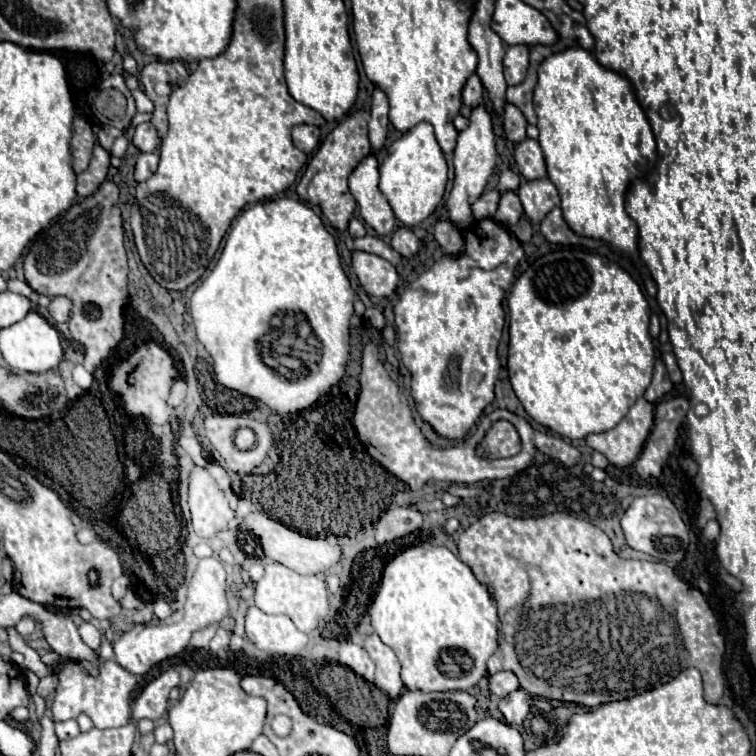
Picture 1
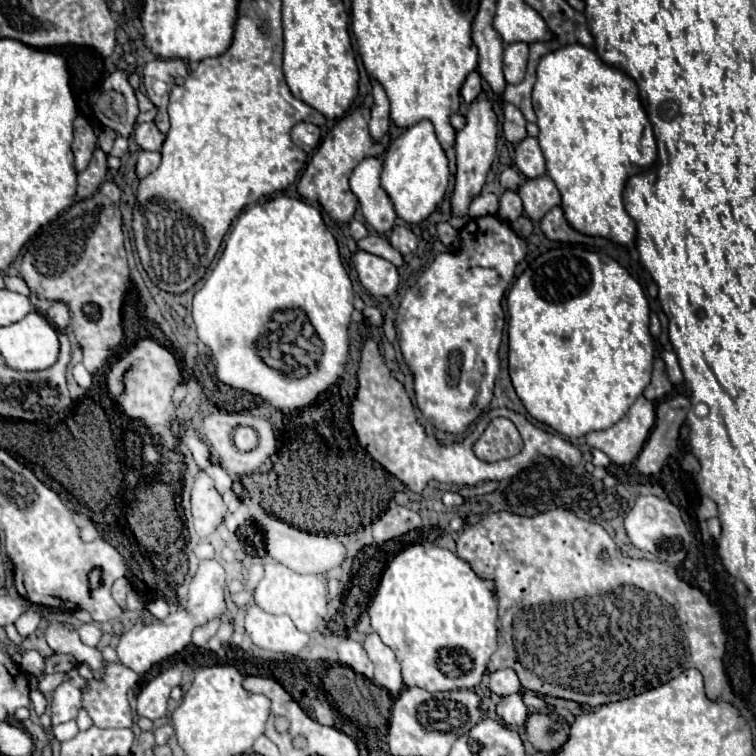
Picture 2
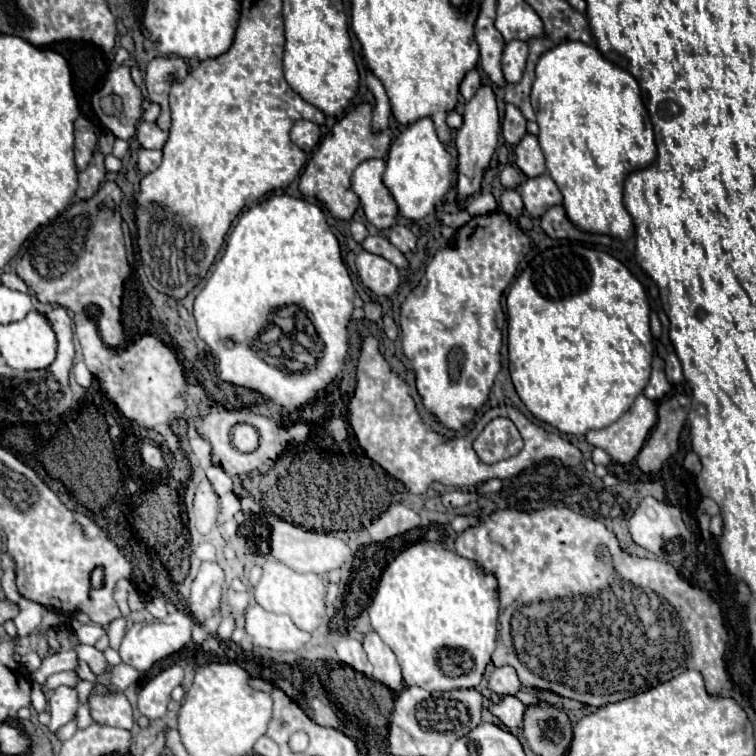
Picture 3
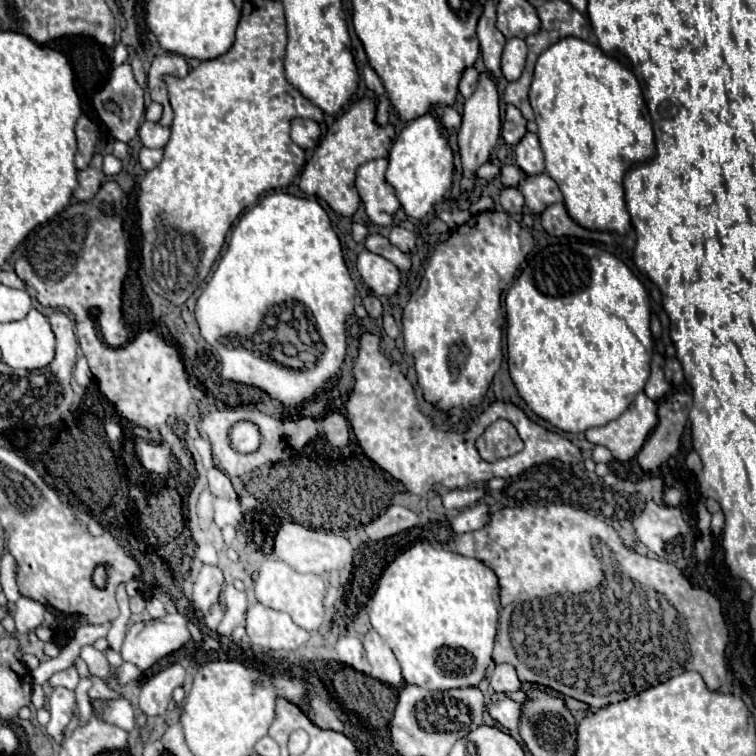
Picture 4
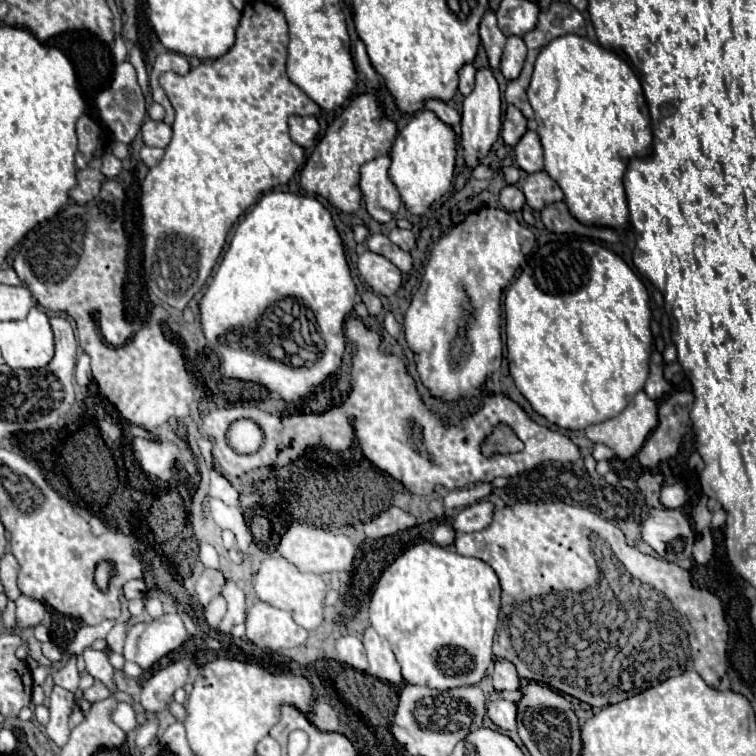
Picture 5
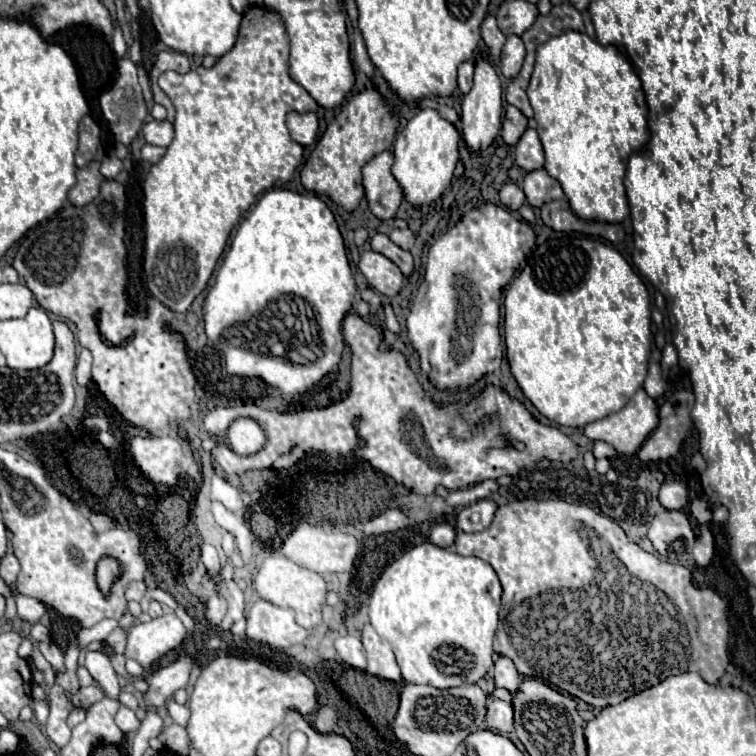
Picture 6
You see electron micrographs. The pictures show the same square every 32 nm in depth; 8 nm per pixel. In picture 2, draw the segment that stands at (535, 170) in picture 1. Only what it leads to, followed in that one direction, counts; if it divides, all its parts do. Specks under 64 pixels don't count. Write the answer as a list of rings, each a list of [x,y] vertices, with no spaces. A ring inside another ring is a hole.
[[[526,136],[518,146],[516,146],[516,156],[514,162],[518,166],[518,170],[526,176],[526,178],[540,178],[546,174],[546,164],[544,164],[544,156],[540,150],[540,144],[536,138]]]

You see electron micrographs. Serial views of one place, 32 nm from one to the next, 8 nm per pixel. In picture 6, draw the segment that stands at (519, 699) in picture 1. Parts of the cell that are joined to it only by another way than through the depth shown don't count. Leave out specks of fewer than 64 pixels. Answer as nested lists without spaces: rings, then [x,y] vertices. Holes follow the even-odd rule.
[[[488,700],[488,724],[492,730],[508,736],[514,732],[514,708],[504,700]]]

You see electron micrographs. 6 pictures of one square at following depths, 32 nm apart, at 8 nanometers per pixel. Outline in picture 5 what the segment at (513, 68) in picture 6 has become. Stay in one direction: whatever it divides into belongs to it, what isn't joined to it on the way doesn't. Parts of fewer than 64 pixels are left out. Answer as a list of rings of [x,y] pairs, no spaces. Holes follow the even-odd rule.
[[[510,36],[506,46],[504,46],[502,64],[500,64],[500,72],[504,74],[504,78],[506,80],[516,80],[520,76],[524,60],[526,60],[526,44],[524,44],[524,40],[518,38],[518,36]]]

